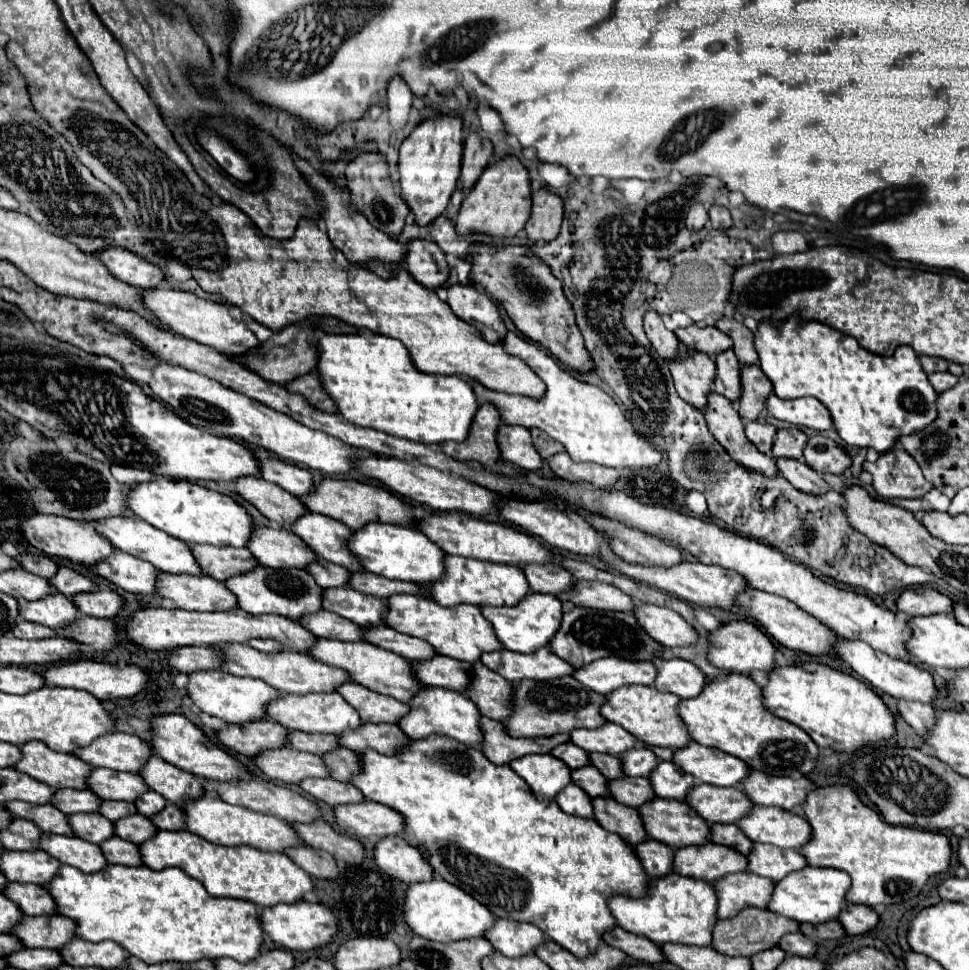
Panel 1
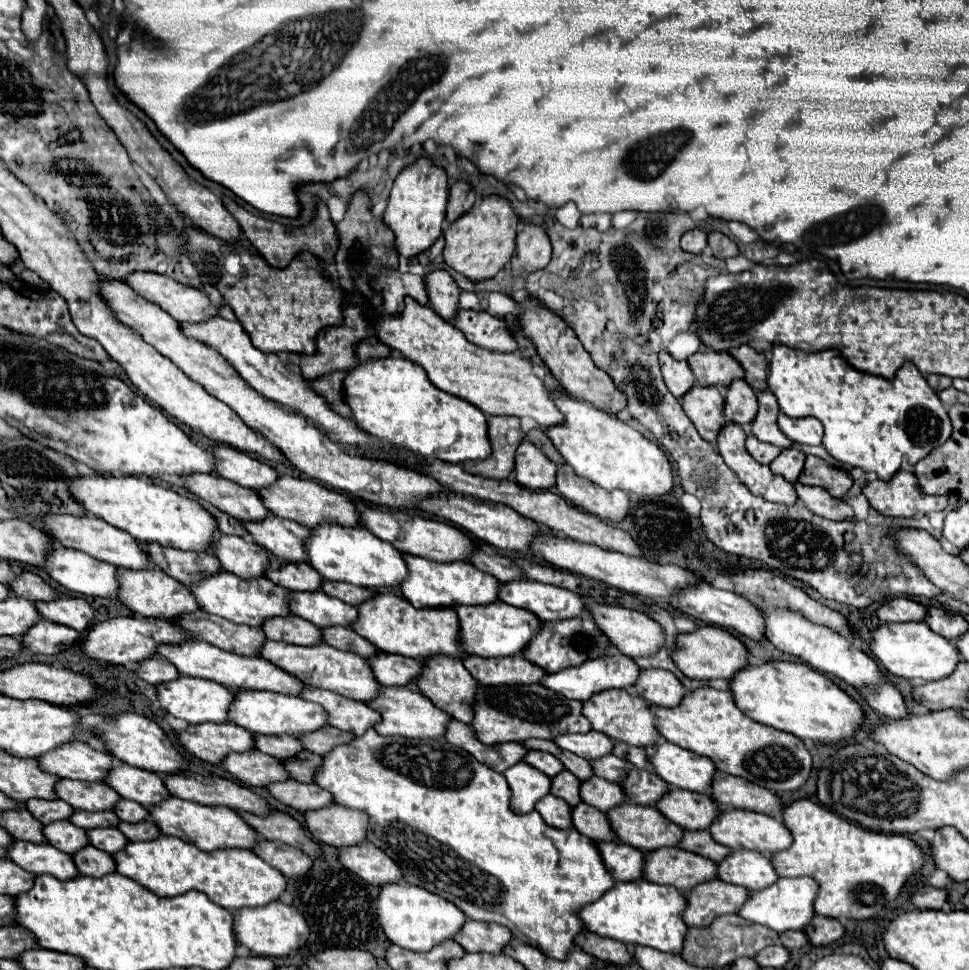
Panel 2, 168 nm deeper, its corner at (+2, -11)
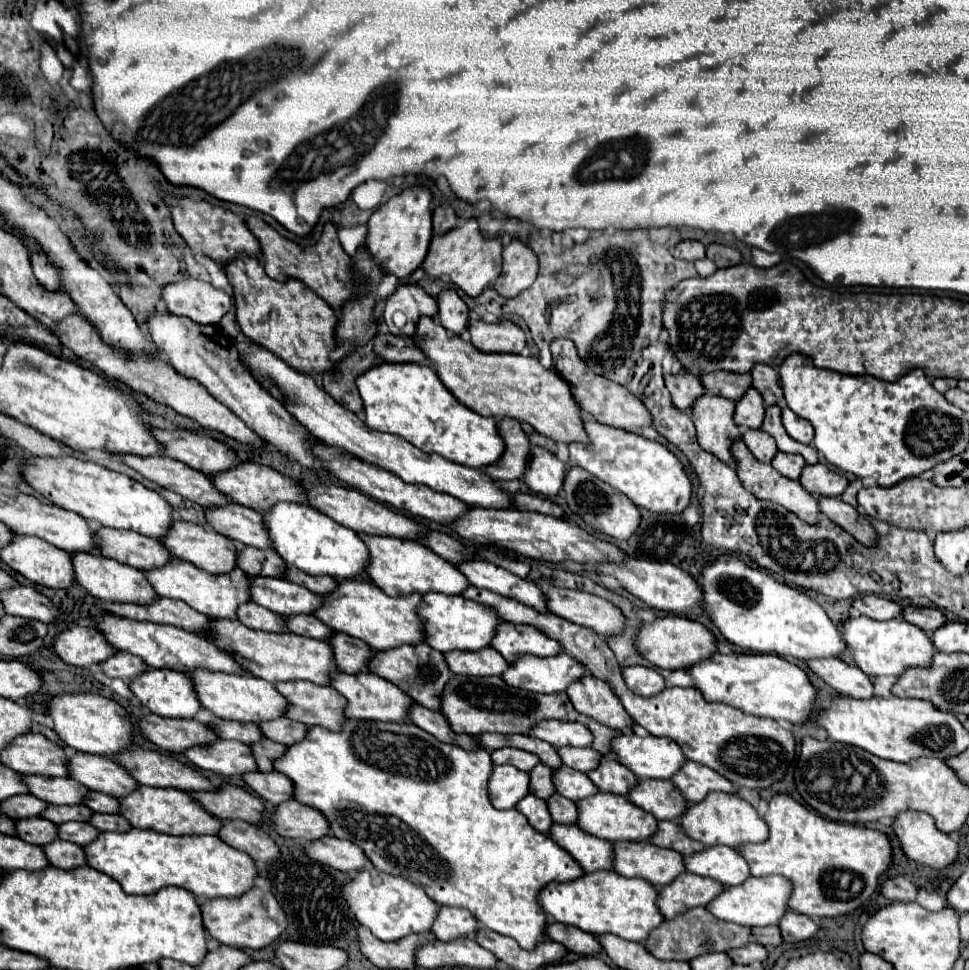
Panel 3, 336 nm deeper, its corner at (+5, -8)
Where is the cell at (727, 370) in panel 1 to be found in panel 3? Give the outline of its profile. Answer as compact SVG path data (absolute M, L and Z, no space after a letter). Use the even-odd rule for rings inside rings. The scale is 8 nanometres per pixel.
M751 387L745 391L745 395L735 403L735 423L739 427L747 427L747 429L757 429L763 423L763 413L765 413L765 405L763 399L759 397L759 393Z

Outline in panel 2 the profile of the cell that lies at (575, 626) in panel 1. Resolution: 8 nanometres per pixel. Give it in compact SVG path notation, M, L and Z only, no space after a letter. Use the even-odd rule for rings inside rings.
M586 614L586 616L558 620L558 622L550 622L550 624L544 622L542 632L538 632L538 636L534 636L534 640L522 650L522 656L546 672L558 672L566 666L578 666L586 660L600 658L600 656L604 656L606 648L610 648L608 638L596 628L594 620Z

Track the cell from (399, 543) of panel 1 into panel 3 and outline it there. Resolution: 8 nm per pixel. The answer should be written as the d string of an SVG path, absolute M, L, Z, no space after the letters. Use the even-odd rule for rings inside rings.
M279 503L271 511L263 513L267 529L271 533L271 541L275 551L285 559L287 565L297 567L309 575L329 575L337 581L357 579L367 571L371 563L371 555L359 533L339 525L325 513L311 509L301 503Z

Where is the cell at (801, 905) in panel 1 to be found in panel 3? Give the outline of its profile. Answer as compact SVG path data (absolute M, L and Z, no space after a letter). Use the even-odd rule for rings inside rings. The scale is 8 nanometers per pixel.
M779 875L749 877L749 881L745 881L739 887L727 887L715 901L711 901L711 905L707 905L707 909L723 921L731 921L747 927L769 927L769 925L779 925L781 917L787 913L791 893L793 893L793 885L787 877L779 877Z

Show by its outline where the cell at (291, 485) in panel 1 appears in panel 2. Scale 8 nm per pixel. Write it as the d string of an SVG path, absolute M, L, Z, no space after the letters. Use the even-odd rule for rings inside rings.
M220 444L220 446L210 446L208 450L214 456L214 464L216 464L214 472L240 486L260 490L264 486L270 486L278 478L278 472L272 466L268 466L258 458L250 458L248 454L232 446Z

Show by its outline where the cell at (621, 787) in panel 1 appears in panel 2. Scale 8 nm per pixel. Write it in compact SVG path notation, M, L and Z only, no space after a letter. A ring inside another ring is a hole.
M592 776L590 780L580 782L580 798L582 798L582 802L586 802L602 812L608 812L610 808L614 808L626 800L626 796L618 784L602 780L598 776Z

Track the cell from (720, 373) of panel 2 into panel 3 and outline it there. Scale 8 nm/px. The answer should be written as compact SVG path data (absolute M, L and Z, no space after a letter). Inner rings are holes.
M715 371L715 373L703 373L699 377L701 377L701 385L707 389L709 395L721 395L733 401L737 401L751 385L749 373Z

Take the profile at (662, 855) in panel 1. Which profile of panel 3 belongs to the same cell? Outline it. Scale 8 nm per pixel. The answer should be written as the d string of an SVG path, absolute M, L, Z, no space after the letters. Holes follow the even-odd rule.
M553 825L549 835L561 843L587 873L613 869L613 845L609 841L589 835L575 825Z

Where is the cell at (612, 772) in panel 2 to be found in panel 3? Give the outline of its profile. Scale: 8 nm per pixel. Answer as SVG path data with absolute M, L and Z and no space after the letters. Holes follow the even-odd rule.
M563 747L563 749L559 749L559 755L563 757L565 765L569 765L575 771L583 771L583 773L593 771L595 765L601 763L601 755L591 747L585 747L585 749Z

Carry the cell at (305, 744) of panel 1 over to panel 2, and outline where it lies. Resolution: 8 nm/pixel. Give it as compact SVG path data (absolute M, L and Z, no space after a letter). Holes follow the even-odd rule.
M254 734L254 748L278 760L286 760L286 758L296 756L302 750L302 744L294 736L258 736Z

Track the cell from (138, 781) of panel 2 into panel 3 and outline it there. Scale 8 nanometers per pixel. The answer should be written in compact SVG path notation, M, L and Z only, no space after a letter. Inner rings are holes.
M75 753L71 757L69 769L71 777L87 785L91 791L101 791L117 799L133 793L139 787L139 783L127 773L127 769L109 757Z

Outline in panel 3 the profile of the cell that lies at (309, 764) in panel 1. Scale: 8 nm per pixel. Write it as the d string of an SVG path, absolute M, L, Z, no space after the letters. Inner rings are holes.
M215 741L205 747L191 747L183 753L193 765L205 771L213 771L223 777L245 775L259 771L251 747L239 741Z

